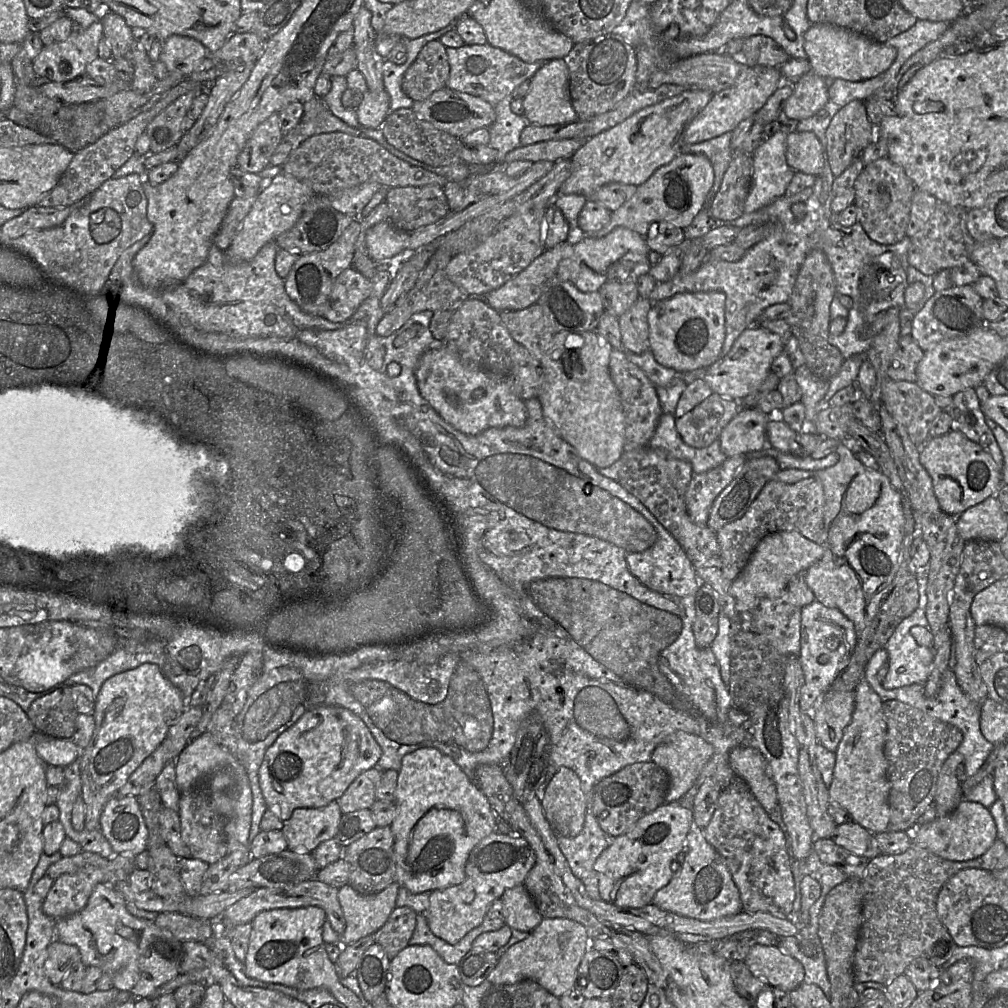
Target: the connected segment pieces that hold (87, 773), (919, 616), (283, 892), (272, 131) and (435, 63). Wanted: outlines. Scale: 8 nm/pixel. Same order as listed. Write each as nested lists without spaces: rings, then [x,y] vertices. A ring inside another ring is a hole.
[[[141,664],[134,669],[113,675],[102,684],[95,698],[95,730],[89,745],[82,751],[80,763],[81,797],[86,806],[84,829],[100,829],[100,816],[107,801],[117,795],[131,774],[163,742],[169,728],[177,722],[186,707],[186,699],[180,690],[165,677],[156,664]]]
[[[926,570],[916,571],[916,575],[918,578],[920,592],[919,606],[910,616],[899,623],[885,645],[885,649],[888,653],[888,672],[882,681],[882,686],[885,689],[900,688],[915,683],[924,684],[932,670],[934,658],[933,645],[932,647],[920,646],[917,644],[910,632],[913,626],[929,627],[925,614]]]
[[[317,879],[299,883],[291,888],[259,888],[245,898],[240,899],[226,910],[222,911],[214,922],[217,925],[235,927],[239,924],[251,923],[262,911],[276,908],[303,908],[318,906],[326,912],[332,928],[341,936],[346,927],[346,920],[338,900],[338,889]]]
[[[273,113],[253,131],[237,157],[237,166],[243,171],[259,174],[269,165],[271,155],[282,140],[279,114]]]
[[[440,40],[429,41],[403,76],[402,90],[413,101],[422,101],[446,86],[450,67],[446,47]]]

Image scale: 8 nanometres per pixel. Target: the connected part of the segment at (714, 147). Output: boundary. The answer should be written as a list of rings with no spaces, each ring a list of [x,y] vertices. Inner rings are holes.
[[[726,132],[707,141],[680,147],[679,153],[704,155],[712,164],[714,170],[714,183],[706,197],[703,205],[704,208],[710,207],[720,188],[724,173],[733,159],[730,147],[731,136],[732,132]]]

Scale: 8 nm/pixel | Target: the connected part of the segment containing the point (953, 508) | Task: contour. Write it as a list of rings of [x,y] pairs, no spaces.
[[[957,429],[930,437],[920,447],[919,461],[931,477],[940,508],[951,516],[958,516],[986,498],[996,496],[1003,484],[991,455]]]

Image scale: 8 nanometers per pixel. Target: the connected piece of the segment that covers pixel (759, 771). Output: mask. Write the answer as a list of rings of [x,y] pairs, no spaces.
[[[738,746],[730,752],[729,764],[747,781],[752,794],[769,817],[786,833],[786,826],[778,803],[776,785],[769,775],[764,755],[755,746]]]

